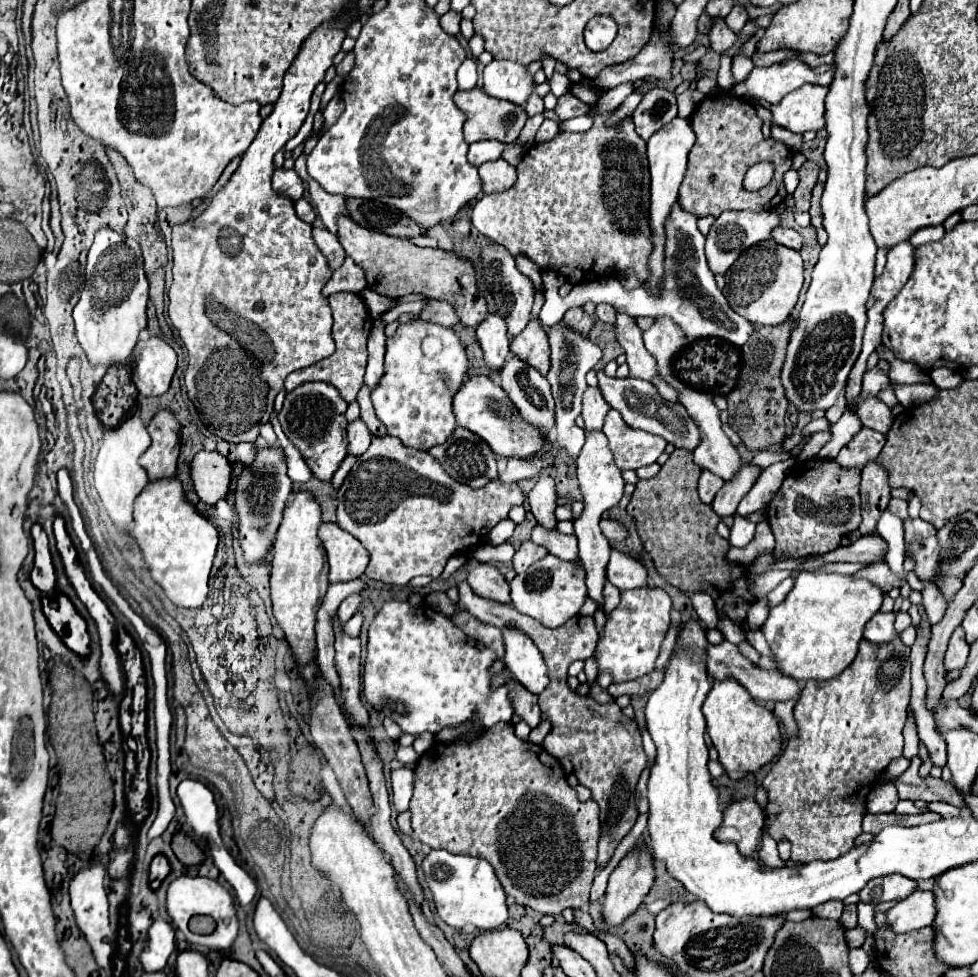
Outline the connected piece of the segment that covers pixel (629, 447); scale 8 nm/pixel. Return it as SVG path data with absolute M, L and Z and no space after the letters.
M615 409L607 413L603 433L609 439L609 449L613 451L615 465L621 467L621 471L635 471L643 465L655 463L667 445L663 437L651 435L641 429L631 429Z

